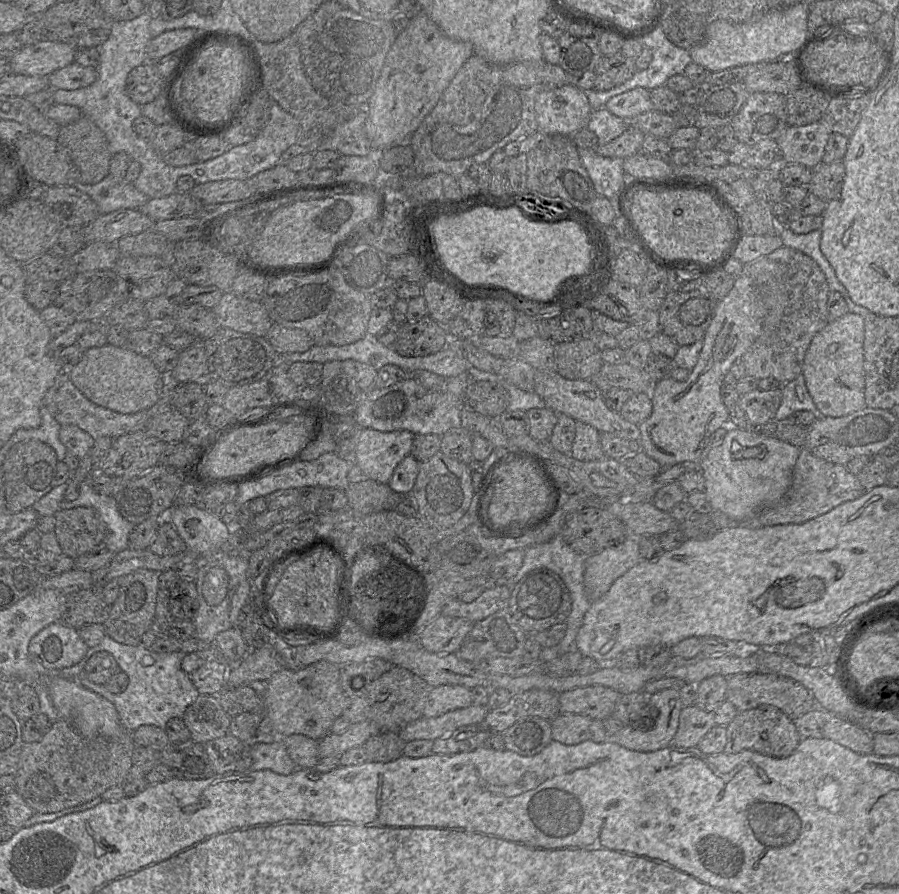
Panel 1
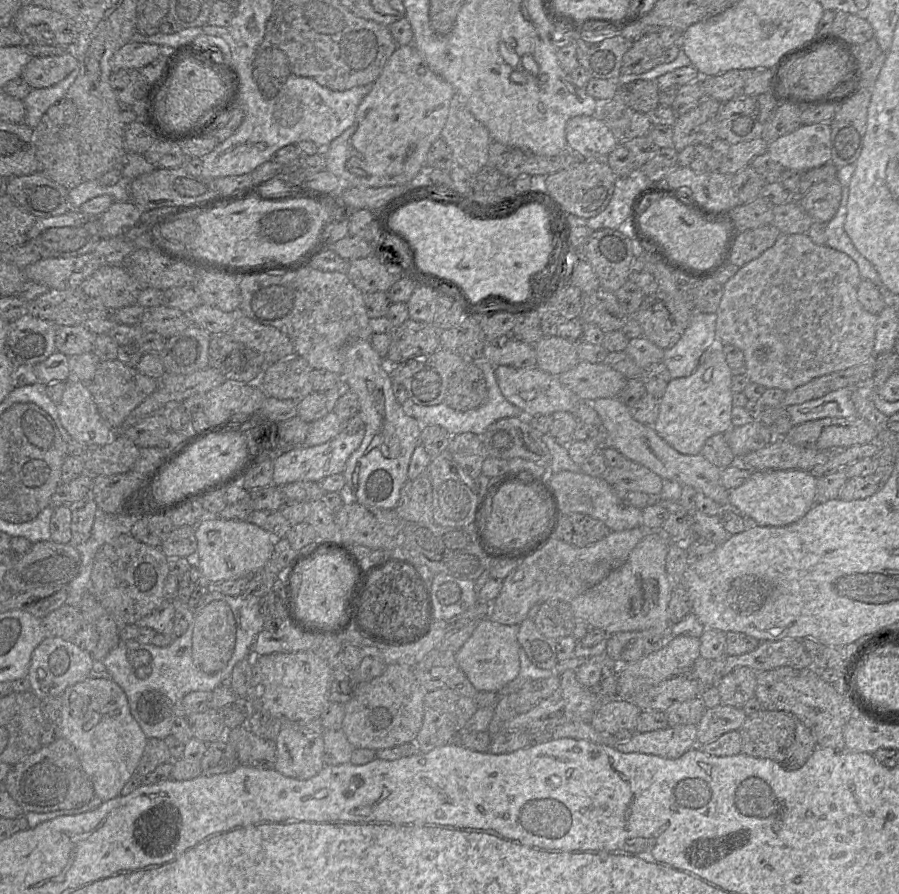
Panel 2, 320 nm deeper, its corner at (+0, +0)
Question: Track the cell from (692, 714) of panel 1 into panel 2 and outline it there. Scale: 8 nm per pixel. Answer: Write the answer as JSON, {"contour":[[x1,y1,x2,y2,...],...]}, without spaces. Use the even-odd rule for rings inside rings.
{"contour":[[719,704,706,709,697,724,697,745,703,746,729,731,738,730,745,719,742,707]]}

